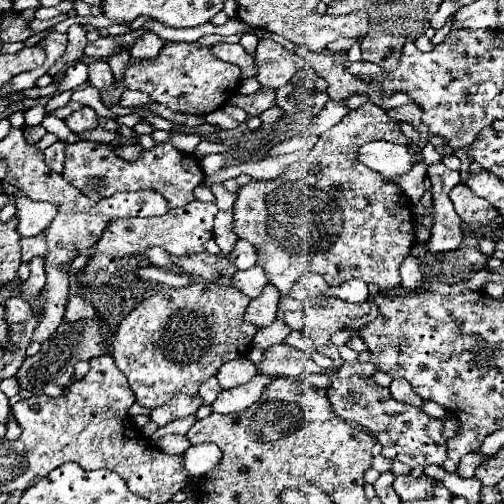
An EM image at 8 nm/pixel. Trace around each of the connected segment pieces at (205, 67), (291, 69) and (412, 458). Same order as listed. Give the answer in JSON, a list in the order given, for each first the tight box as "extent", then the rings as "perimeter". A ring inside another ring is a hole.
[{"extent":[112,42,240,116],"perimeter":[[[174,42],[166,44],[158,52],[158,58],[152,58],[150,62],[130,58],[124,78],[114,84],[116,90],[112,92],[112,100],[118,102],[118,96],[126,90],[140,90],[146,92],[154,102],[168,106],[172,112],[206,116],[224,106],[228,102],[228,96],[236,94],[238,82],[240,68],[216,58],[210,52],[210,46],[198,46],[196,42]]]},{"extent":[255,40,306,88],"perimeter":[[[260,40],[255,50],[256,79],[266,88],[280,88],[284,86],[306,62],[284,50],[280,44],[272,40]]]},{"extent":[326,376,446,468],"perimeter":[[[358,376],[346,380],[330,378],[330,388],[326,390],[326,396],[328,400],[332,400],[332,410],[338,418],[342,418],[344,422],[360,424],[376,436],[376,440],[382,444],[382,456],[400,460],[410,468],[444,464],[446,442],[442,438],[442,420],[426,416],[420,408],[398,402],[396,398],[392,398],[388,388]]]}]

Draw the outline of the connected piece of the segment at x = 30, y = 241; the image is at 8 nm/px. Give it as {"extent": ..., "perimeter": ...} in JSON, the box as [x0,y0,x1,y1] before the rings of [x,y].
{"extent":[20,234,46,262],"perimeter":[[[40,234],[36,238],[22,238],[20,248],[22,248],[22,262],[30,262],[30,258],[34,258],[34,256],[46,254],[44,234]]]}

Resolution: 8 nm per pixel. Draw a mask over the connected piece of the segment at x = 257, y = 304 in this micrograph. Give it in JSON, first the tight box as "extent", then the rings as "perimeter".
{"extent":[244,284,280,328],"perimeter":[[[266,284],[266,290],[262,290],[262,294],[254,300],[250,300],[244,320],[252,322],[254,326],[266,328],[276,320],[276,310],[278,310],[278,300],[280,300],[280,292],[274,284]]]}

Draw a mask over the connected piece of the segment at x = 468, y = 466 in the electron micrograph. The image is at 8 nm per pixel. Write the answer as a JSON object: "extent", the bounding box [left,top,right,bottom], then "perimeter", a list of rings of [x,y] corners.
{"extent":[458,452,484,478],"perimeter":[[[470,452],[466,454],[462,460],[460,460],[460,466],[458,466],[458,476],[460,478],[472,478],[474,476],[474,470],[476,466],[480,466],[484,460],[482,454],[476,454],[476,452]]]}

